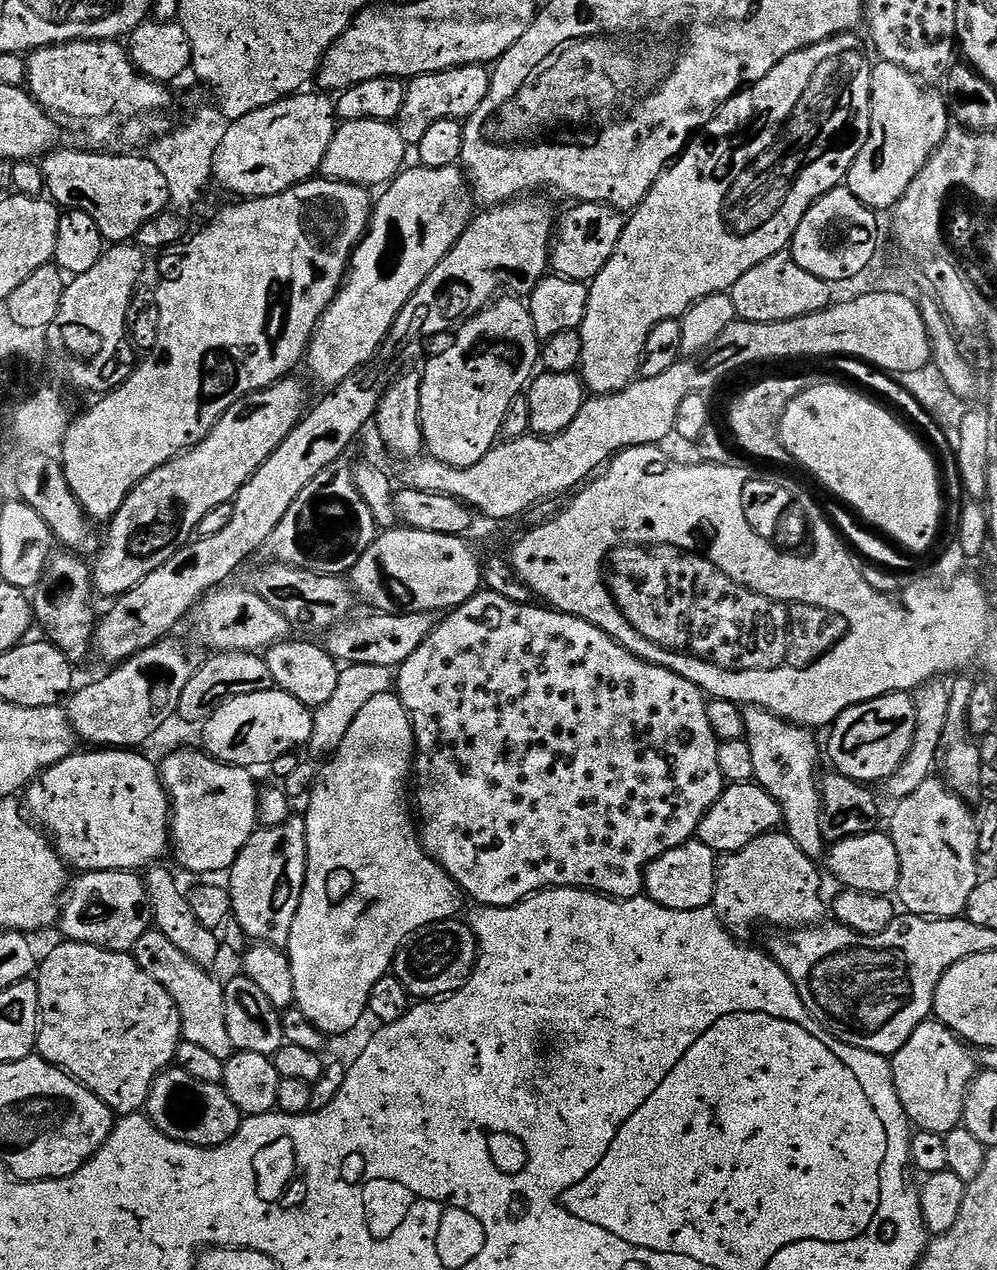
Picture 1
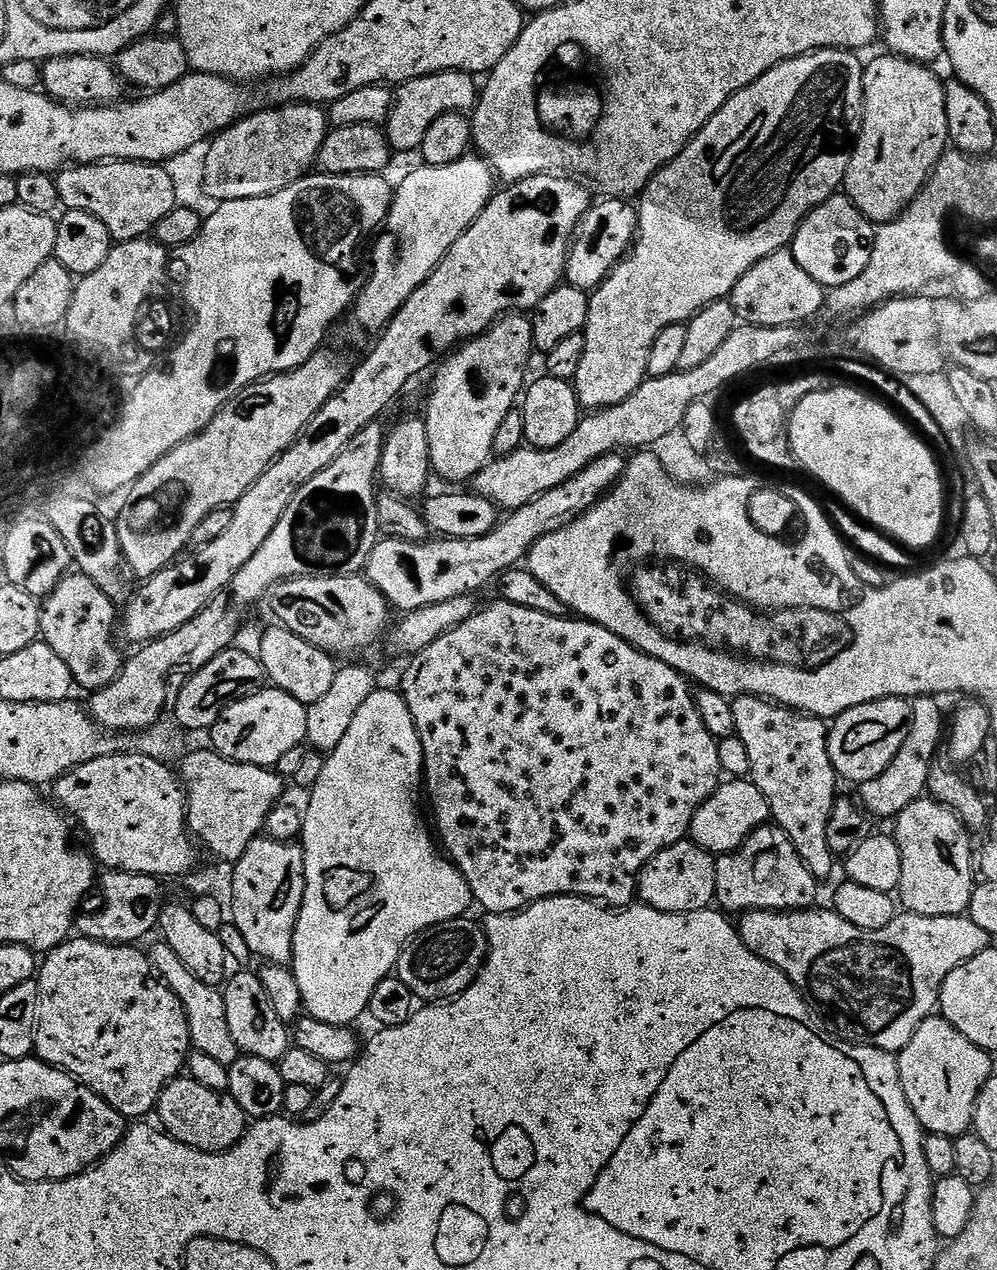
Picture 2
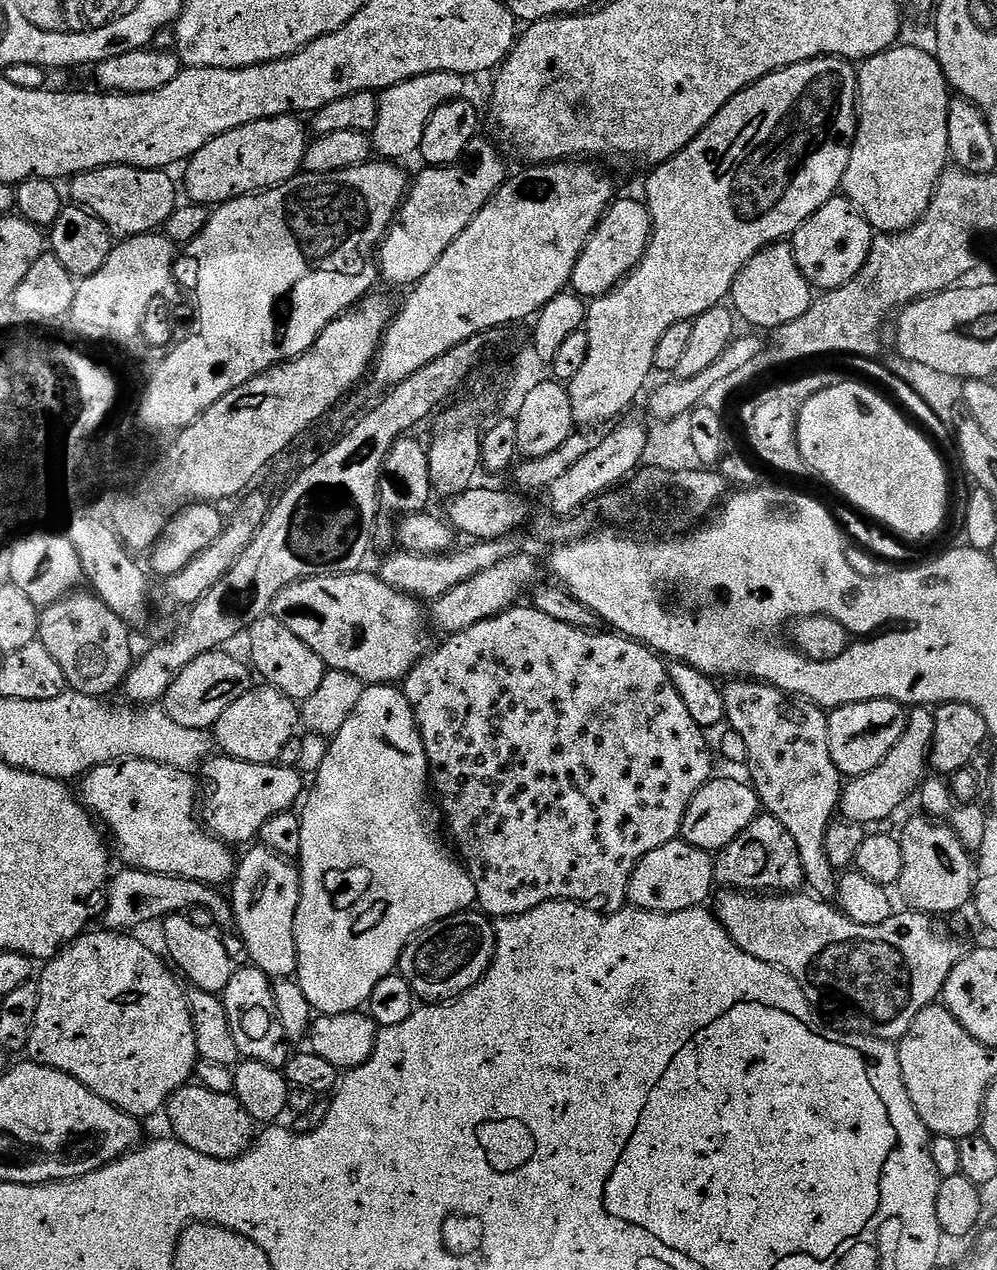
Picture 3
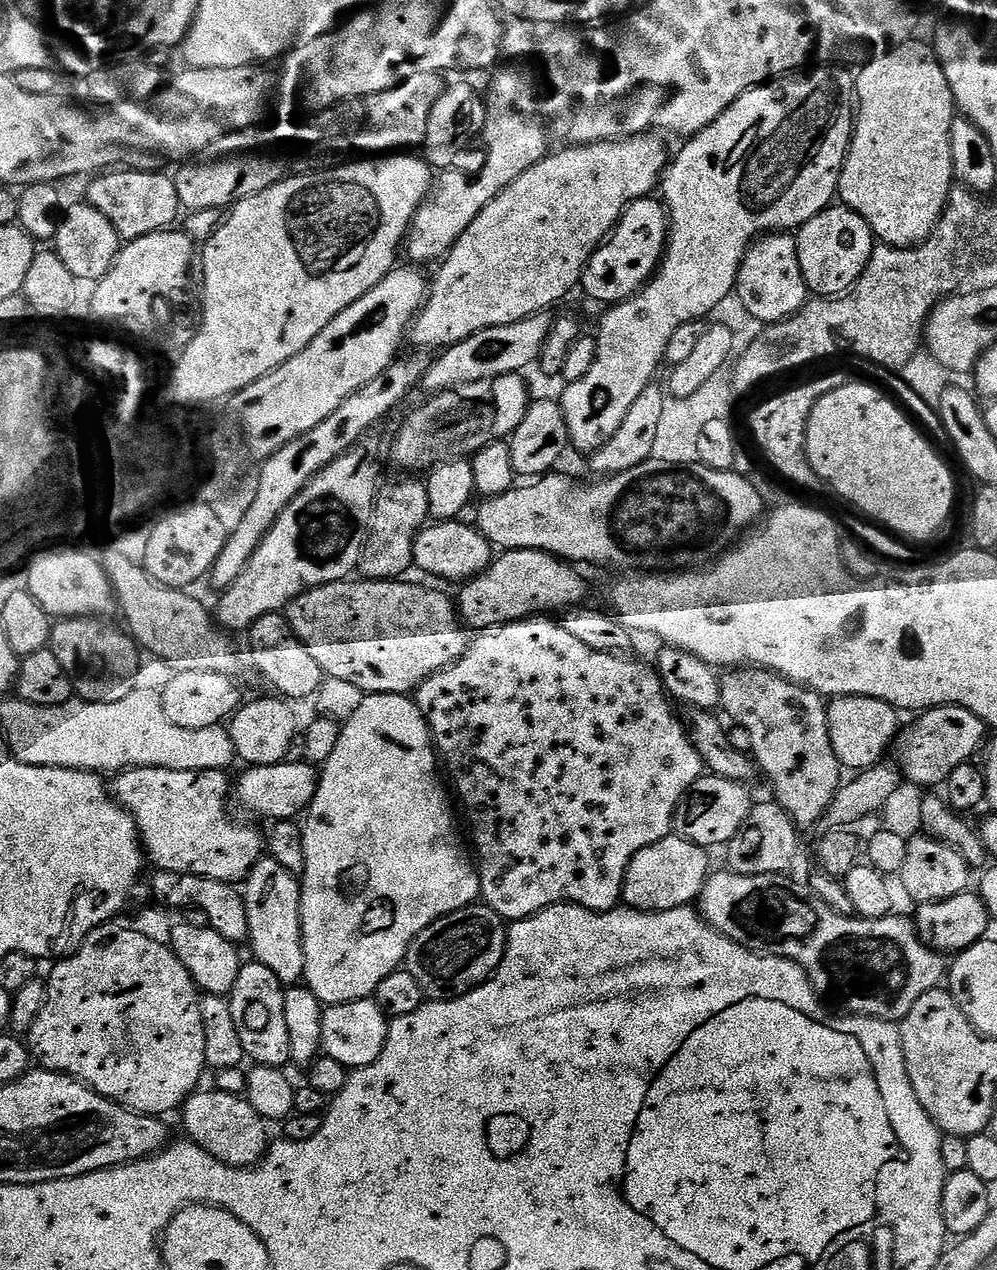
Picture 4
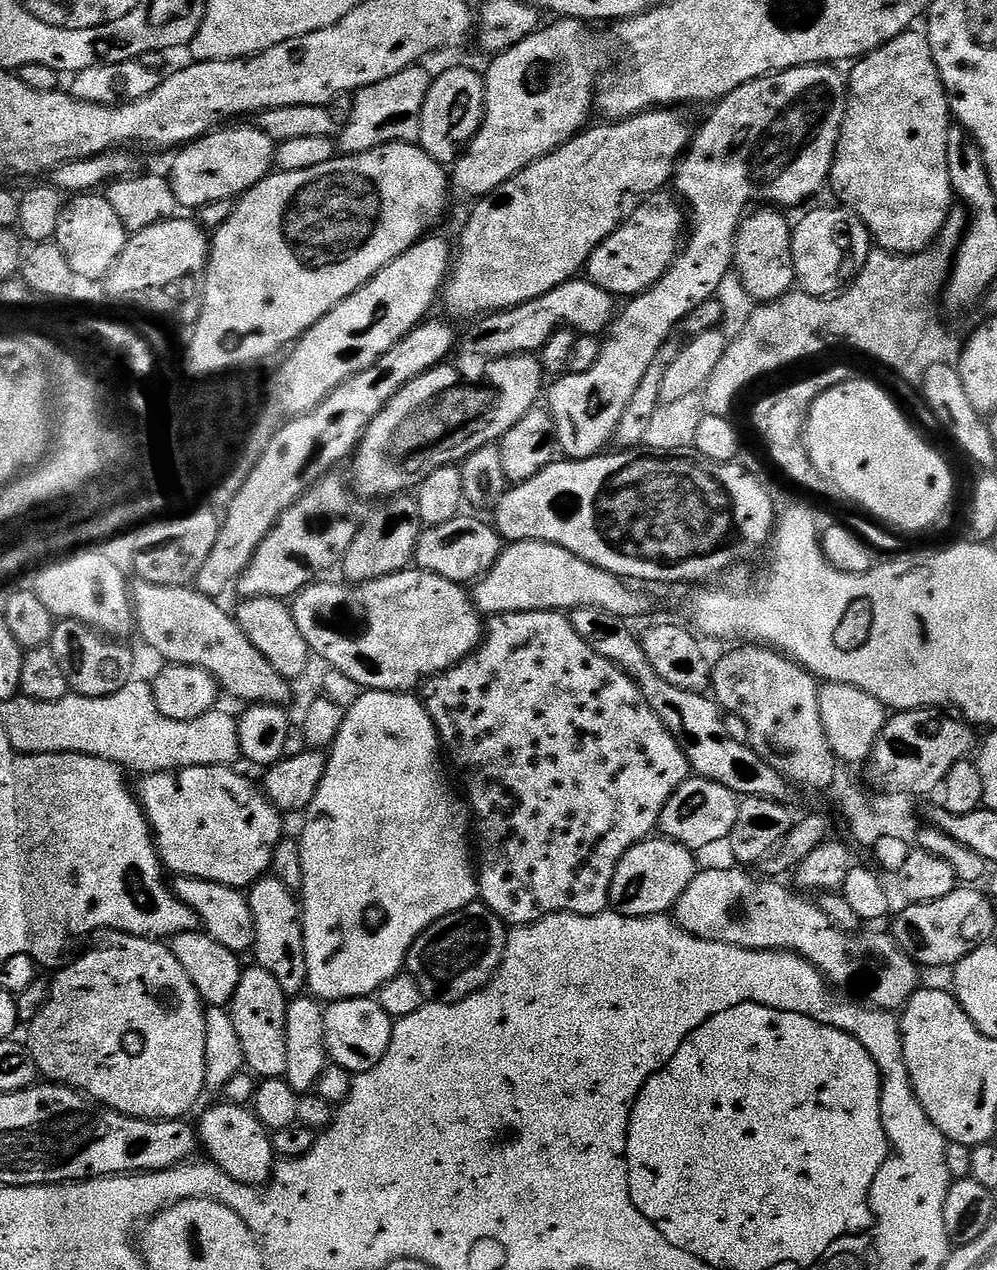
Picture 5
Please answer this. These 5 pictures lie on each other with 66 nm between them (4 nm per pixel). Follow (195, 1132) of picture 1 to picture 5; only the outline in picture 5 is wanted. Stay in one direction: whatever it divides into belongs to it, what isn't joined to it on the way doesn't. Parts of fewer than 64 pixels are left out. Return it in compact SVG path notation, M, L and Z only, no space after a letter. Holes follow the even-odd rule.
M219 1102L200 1116L198 1140L208 1147L211 1163L218 1165L224 1173L239 1184L263 1186L272 1178L278 1163L276 1150L272 1146L269 1129L256 1117L251 1107L242 1104Z

